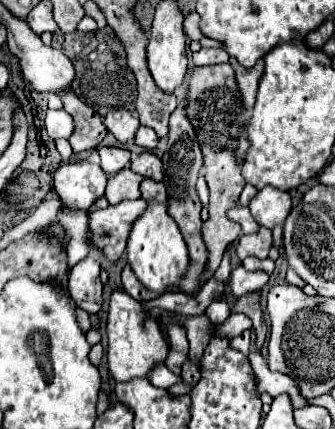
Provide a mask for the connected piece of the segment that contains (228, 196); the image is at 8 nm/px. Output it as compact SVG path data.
M215 64L195 68L187 82L187 118L195 124L197 142L203 152L203 174L209 188L209 220L203 224L203 240L207 244L207 274L203 282L207 282L213 272L219 268L223 252L229 244L239 238L239 224L227 218L227 210L233 208L233 202L239 198L245 180L241 176L241 162L237 162L237 142L245 128L247 114L241 102L241 92L235 82L233 68L229 64Z

